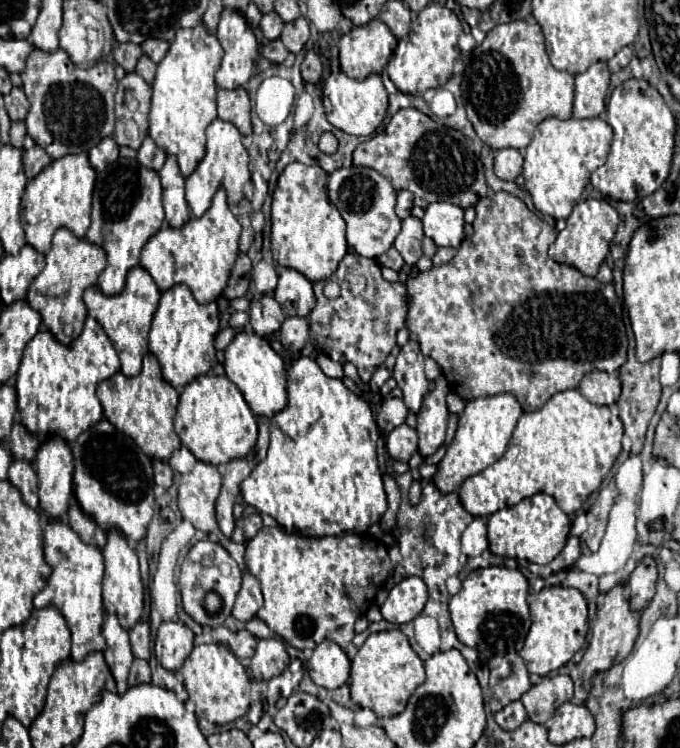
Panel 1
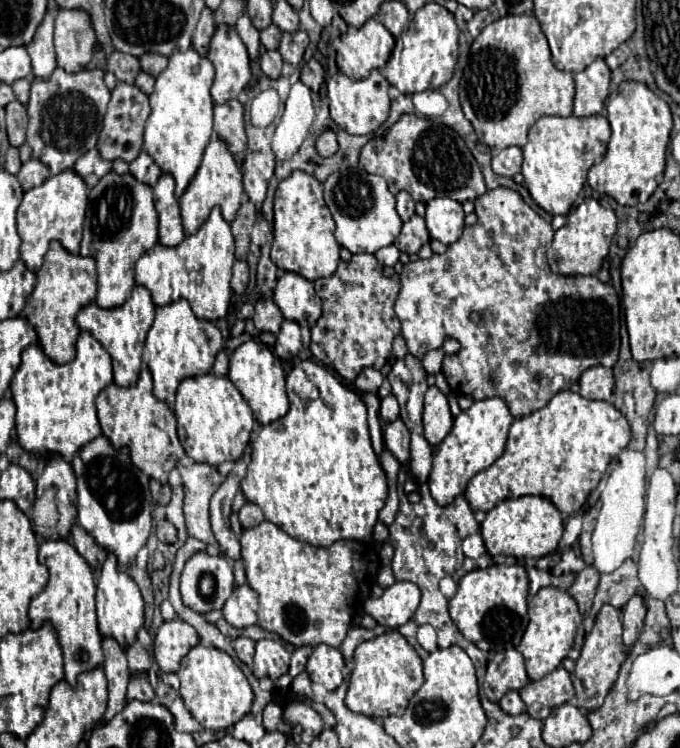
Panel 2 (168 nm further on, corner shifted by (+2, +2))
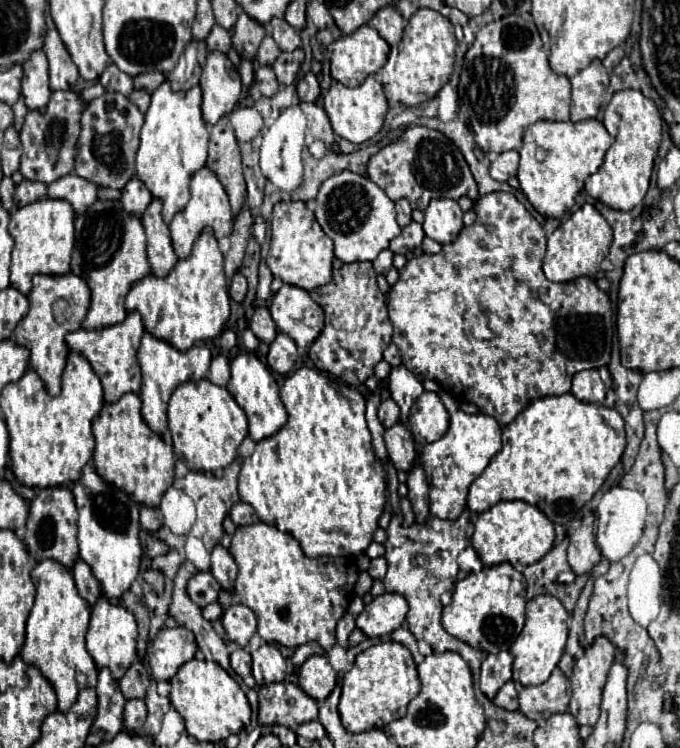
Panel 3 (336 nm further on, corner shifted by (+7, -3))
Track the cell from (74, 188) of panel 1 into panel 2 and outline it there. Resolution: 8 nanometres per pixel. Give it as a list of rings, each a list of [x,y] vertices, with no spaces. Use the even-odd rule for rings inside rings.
[[[71,169],[49,177],[43,185],[27,191],[17,209],[17,231],[21,237],[21,261],[33,273],[39,271],[43,257],[47,253],[47,245],[51,241],[59,241],[69,253],[79,253],[81,229],[87,209],[87,185],[83,179]]]

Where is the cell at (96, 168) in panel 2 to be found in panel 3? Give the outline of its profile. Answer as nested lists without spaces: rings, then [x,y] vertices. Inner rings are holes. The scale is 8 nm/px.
[[[68,174],[58,178],[48,186],[50,198],[64,198],[72,204],[76,214],[84,212],[92,202],[96,200],[96,190],[98,186],[86,178],[80,178],[76,174]]]

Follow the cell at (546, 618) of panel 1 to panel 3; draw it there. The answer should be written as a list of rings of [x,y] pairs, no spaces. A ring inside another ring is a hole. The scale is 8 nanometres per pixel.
[[[540,594],[526,604],[526,624],[516,642],[510,646],[514,656],[514,680],[522,686],[534,686],[548,680],[552,670],[558,666],[568,640],[568,618],[570,614],[564,610],[558,598]]]

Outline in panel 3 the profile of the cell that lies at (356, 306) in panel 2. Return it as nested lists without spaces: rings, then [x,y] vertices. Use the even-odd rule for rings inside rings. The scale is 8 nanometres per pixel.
[[[372,262],[344,264],[340,270],[334,270],[334,276],[328,284],[314,288],[310,296],[326,314],[324,330],[308,348],[310,360],[318,370],[340,378],[350,386],[364,384],[366,378],[374,374],[374,366],[382,360],[382,352],[392,340],[386,294],[382,294],[376,284]]]

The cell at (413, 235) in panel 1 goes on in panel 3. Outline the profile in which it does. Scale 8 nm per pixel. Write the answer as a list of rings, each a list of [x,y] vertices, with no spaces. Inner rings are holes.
[[[410,222],[408,226],[402,228],[400,236],[396,236],[396,238],[390,242],[390,250],[392,250],[394,254],[404,254],[404,256],[408,256],[414,248],[418,248],[418,246],[422,244],[424,236],[426,236],[426,234],[424,234],[422,226],[420,226],[418,222]]]

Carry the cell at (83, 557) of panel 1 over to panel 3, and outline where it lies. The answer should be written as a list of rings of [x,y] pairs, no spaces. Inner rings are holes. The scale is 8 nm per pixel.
[[[42,560],[32,570],[32,580],[36,584],[36,600],[26,620],[26,642],[20,652],[24,662],[42,670],[50,680],[58,696],[58,710],[68,710],[84,686],[96,686],[98,668],[86,650],[86,630],[90,620],[90,606],[78,594],[72,572],[56,560]],[[76,674],[86,674],[86,684],[78,684]]]

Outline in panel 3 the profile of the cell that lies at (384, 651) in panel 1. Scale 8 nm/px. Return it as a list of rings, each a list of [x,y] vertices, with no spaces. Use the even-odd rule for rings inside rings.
[[[380,642],[356,656],[356,662],[342,680],[340,696],[340,718],[344,726],[352,732],[384,728],[388,722],[402,718],[406,714],[408,702],[420,692],[420,678],[416,664],[406,646],[398,642]]]

